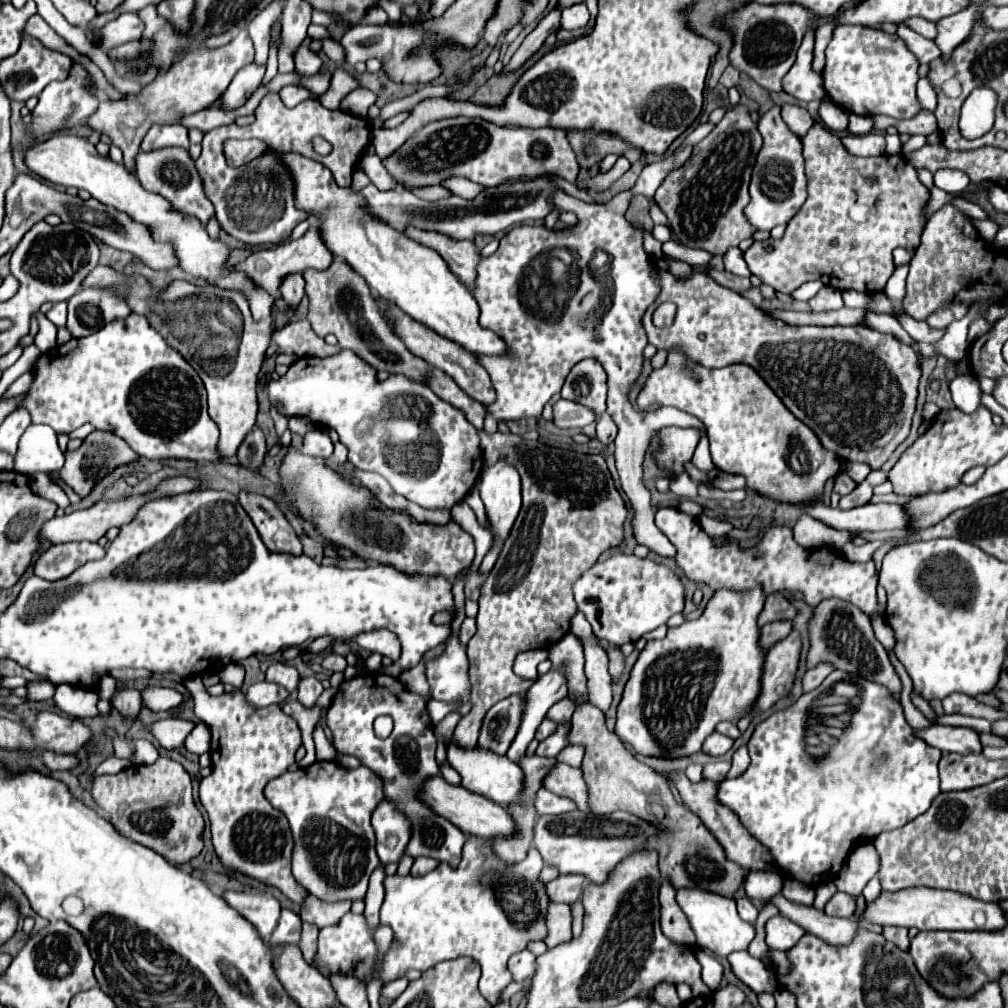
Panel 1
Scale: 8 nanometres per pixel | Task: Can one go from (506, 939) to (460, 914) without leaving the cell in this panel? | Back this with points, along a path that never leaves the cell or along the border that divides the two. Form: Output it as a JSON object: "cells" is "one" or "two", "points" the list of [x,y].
{"cells":"one","points":[[502,922]]}

